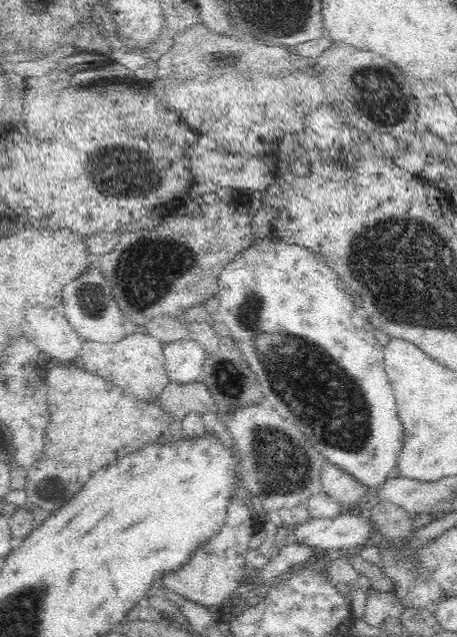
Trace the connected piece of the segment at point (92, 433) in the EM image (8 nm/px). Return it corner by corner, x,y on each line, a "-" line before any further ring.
50,368
46,388
50,424
44,436
44,452
25,475
24,490
27,492
38,490
40,480
58,480
64,496
72,498
92,472
144,448
146,444
158,442
158,438
166,436
170,430
171,418
157,402
134,398
104,378
80,368

